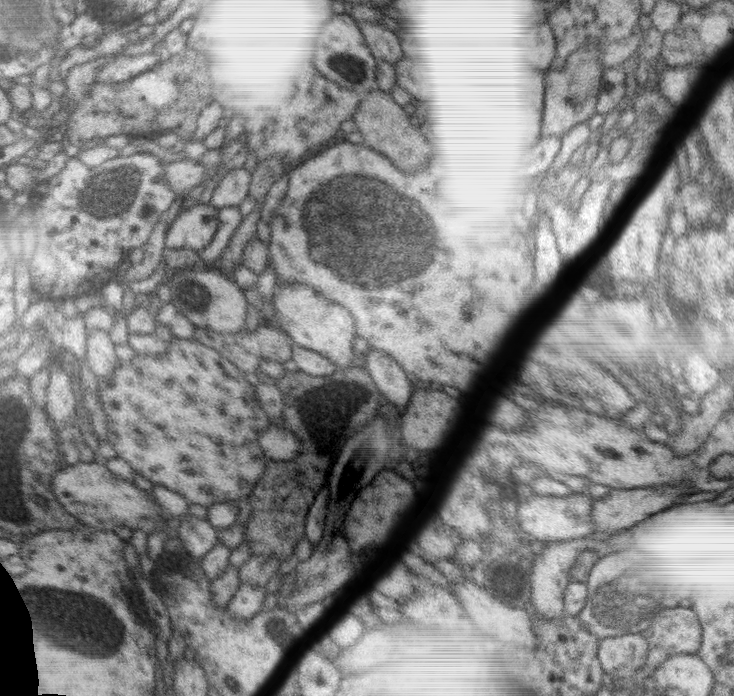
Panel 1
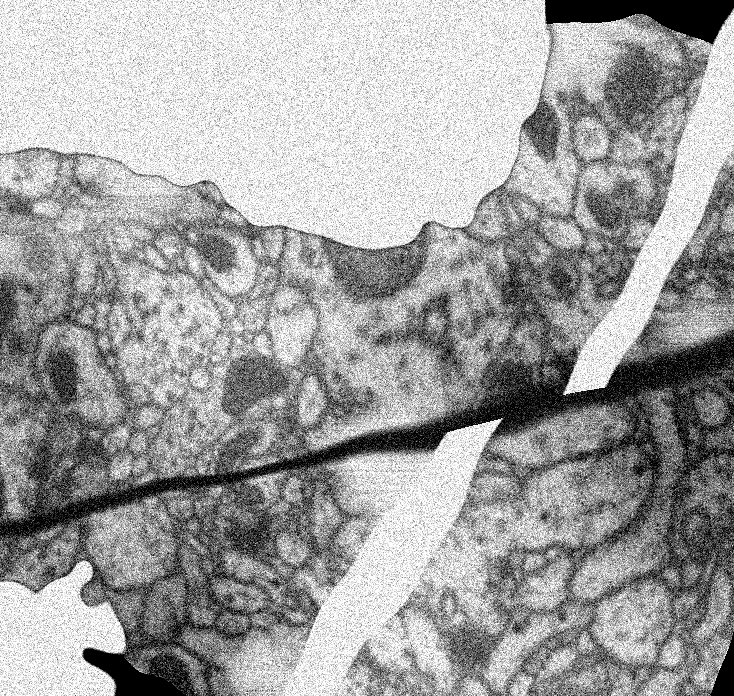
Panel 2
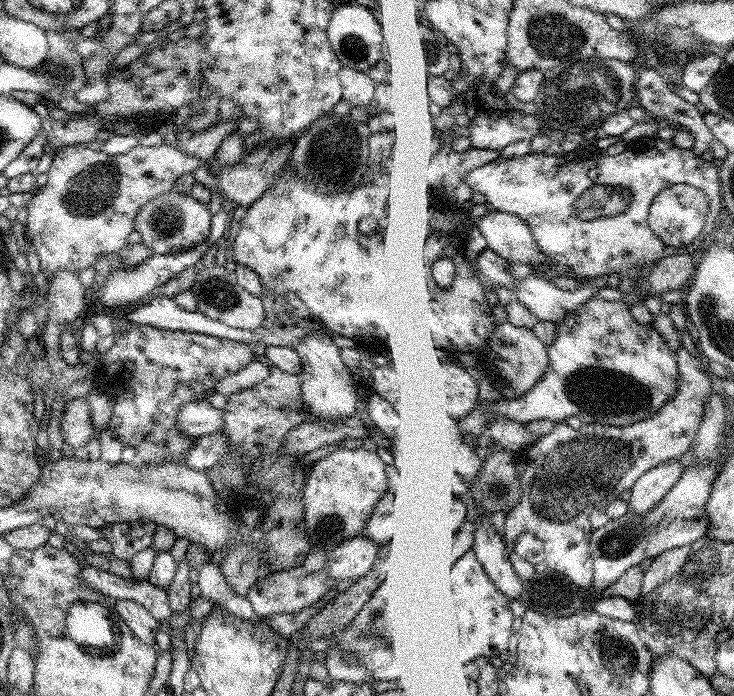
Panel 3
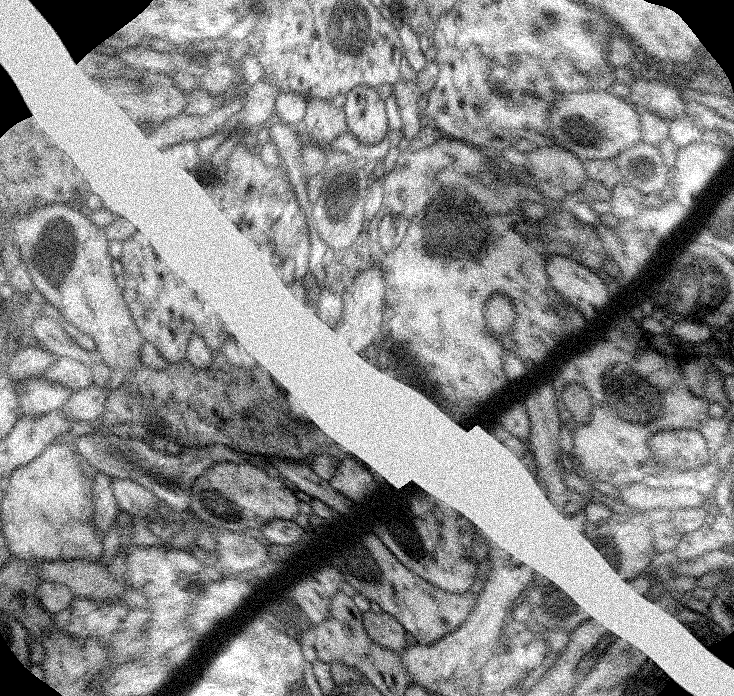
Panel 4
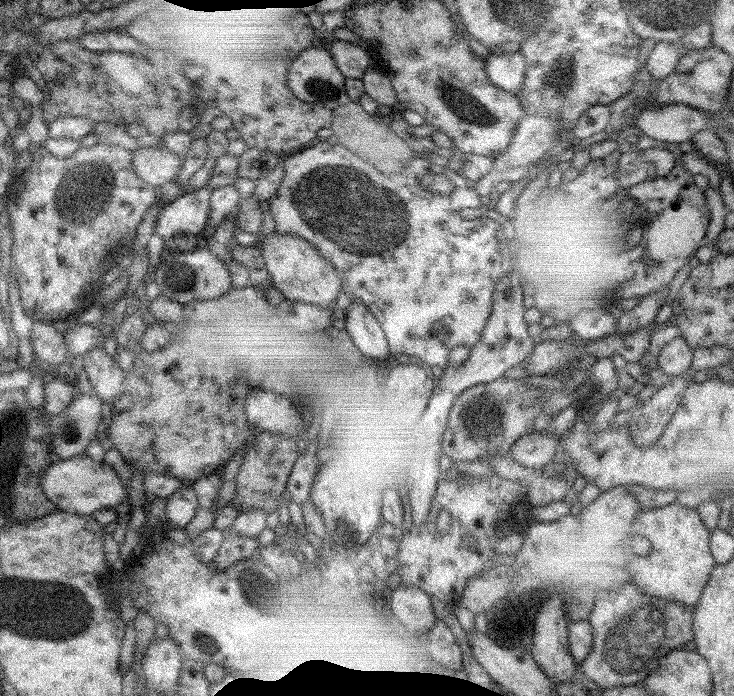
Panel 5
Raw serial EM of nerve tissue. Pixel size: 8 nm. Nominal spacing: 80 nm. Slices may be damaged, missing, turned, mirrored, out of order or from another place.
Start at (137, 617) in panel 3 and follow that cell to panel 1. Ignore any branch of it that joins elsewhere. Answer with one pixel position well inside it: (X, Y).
(191, 685)

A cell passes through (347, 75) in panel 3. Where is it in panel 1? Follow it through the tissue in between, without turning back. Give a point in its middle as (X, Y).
(385, 128)

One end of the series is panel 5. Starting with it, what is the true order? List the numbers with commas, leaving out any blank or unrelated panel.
5, 1, 2, 4, 3

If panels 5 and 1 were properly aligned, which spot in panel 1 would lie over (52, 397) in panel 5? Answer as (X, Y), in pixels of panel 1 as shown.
(51, 394)

